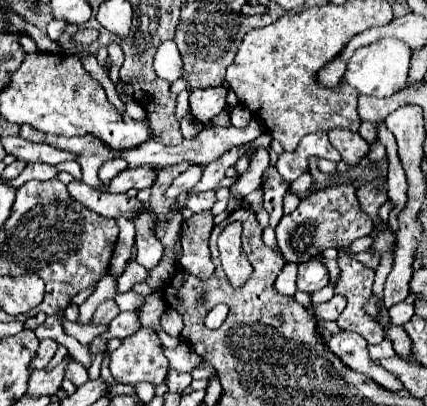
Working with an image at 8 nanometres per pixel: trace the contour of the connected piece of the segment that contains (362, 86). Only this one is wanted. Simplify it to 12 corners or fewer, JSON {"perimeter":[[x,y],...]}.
{"perimeter":[[399,39],[359,47],[345,81],[389,97],[407,83],[411,47]]}

